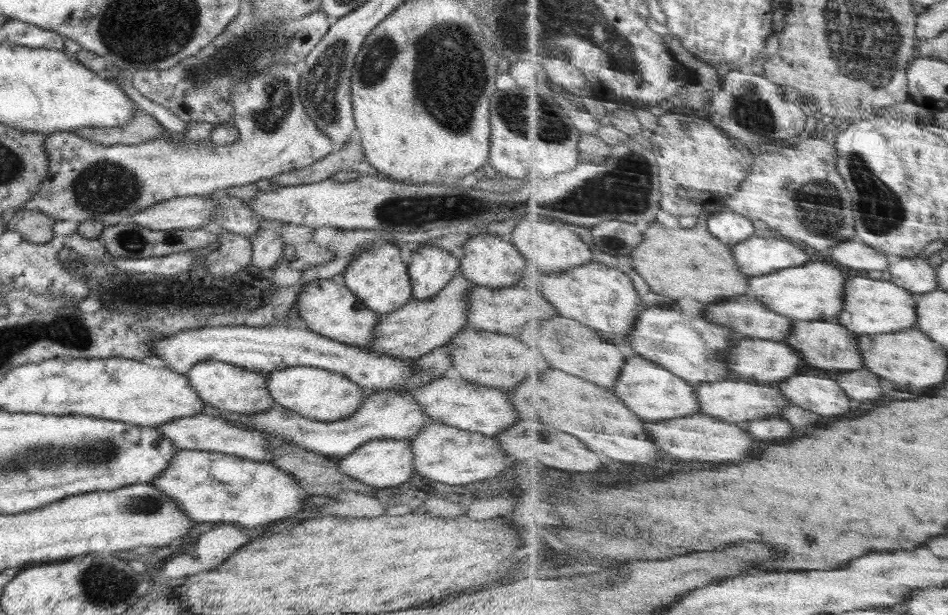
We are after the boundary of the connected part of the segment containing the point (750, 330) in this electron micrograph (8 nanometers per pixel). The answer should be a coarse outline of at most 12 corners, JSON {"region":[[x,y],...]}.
{"region":[[754,294],[706,304],[743,337],[785,341],[796,320]]}

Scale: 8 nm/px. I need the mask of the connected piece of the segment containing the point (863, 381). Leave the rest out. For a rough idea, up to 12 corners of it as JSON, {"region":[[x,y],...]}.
{"region":[[867,368],[837,373],[842,388],[855,400],[884,396],[880,376]]}

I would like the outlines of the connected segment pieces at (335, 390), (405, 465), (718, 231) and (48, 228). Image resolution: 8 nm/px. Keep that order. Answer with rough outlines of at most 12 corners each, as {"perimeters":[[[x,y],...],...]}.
{"perimeters":[[[323,368],[266,375],[276,405],[312,420],[348,418],[362,387]],[[410,439],[369,440],[339,458],[342,474],[377,490],[415,474]],[[733,210],[706,217],[710,232],[739,245],[756,235],[754,220]],[[20,207],[6,228],[24,241],[46,244],[54,221],[43,212]]]}

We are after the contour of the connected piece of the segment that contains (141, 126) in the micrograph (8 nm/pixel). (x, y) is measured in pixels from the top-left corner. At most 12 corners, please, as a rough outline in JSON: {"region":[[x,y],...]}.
{"region":[[139,110],[123,125],[71,132],[103,145],[160,139],[166,129]]}

